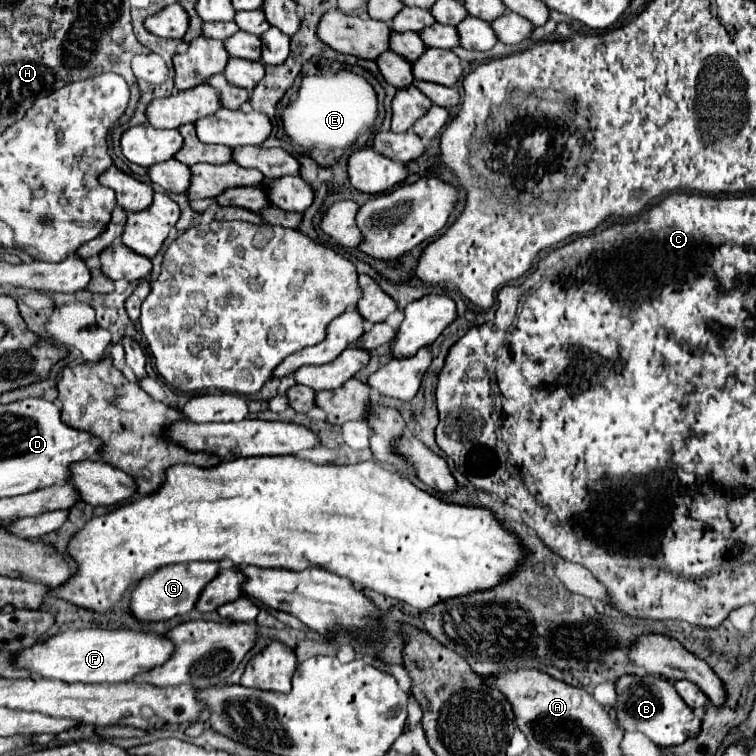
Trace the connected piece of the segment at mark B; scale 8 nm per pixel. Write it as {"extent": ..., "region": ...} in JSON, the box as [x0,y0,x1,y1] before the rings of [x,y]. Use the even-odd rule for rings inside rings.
{"extent":[616,676,702,748],"region":[[[622,676],[616,684],[616,694],[618,694],[618,706],[616,706],[616,718],[620,720],[620,726],[624,730],[634,730],[642,732],[648,736],[654,744],[666,748],[672,746],[672,742],[684,744],[688,738],[698,736],[702,720],[694,716],[692,708],[684,704],[684,700],[674,692],[674,686],[652,678],[652,676]]]}

